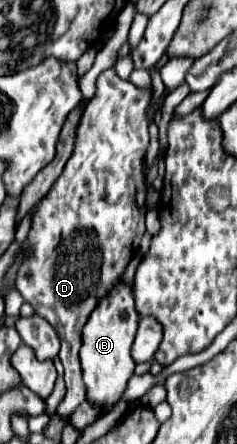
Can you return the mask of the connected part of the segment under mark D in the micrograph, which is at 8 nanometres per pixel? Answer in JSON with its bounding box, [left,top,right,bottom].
[16,69,152,415]

